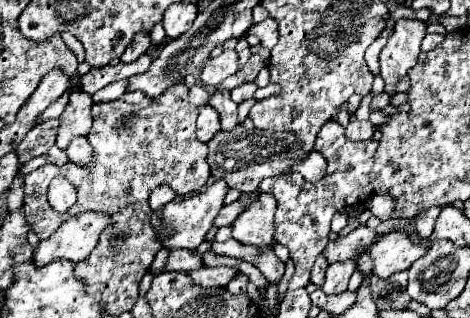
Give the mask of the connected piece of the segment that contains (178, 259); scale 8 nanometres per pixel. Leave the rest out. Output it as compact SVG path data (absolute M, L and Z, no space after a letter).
M172 249L166 265L168 271L192 271L200 267L202 267L202 259L188 249Z

